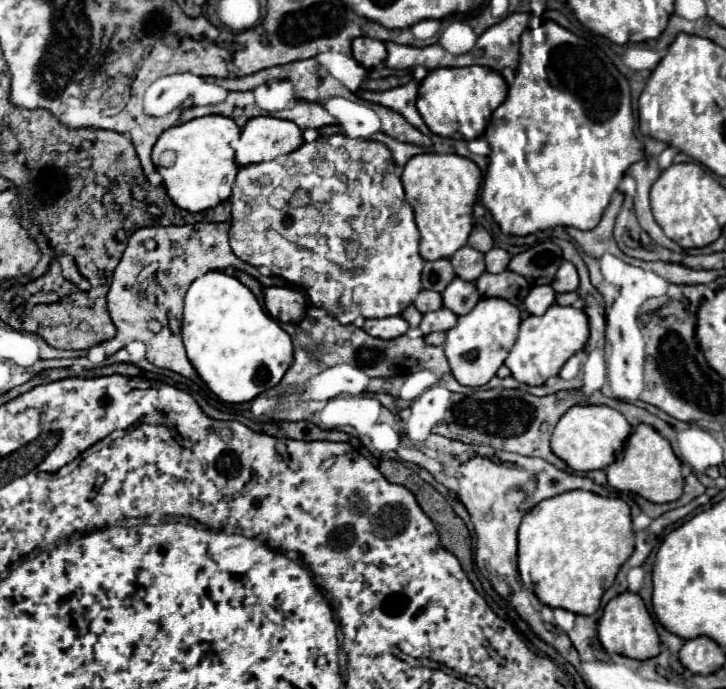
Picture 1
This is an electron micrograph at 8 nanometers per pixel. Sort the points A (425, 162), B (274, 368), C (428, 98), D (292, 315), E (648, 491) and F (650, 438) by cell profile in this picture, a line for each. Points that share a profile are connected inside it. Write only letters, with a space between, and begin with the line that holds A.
A
B
C
D
E F

